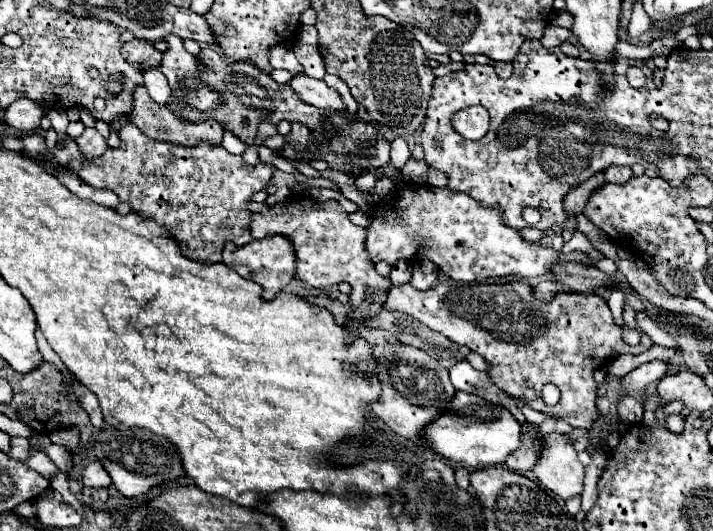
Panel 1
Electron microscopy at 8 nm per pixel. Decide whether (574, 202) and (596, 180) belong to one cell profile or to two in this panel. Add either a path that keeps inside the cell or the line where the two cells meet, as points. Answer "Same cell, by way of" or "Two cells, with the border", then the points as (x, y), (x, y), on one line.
Same cell, by way of (583, 190)

